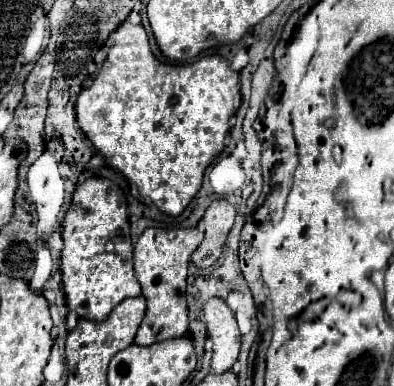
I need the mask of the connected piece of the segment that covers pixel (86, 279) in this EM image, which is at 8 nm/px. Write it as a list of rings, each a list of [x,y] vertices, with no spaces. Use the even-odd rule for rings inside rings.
[[[89,178],[79,184],[73,192],[73,206],[65,214],[61,236],[65,248],[61,252],[61,274],[69,308],[73,308],[81,318],[89,320],[105,320],[109,312],[125,298],[139,296],[141,284],[135,278],[133,270],[133,244],[129,234],[129,216],[127,216],[127,200],[117,184],[107,178]]]

